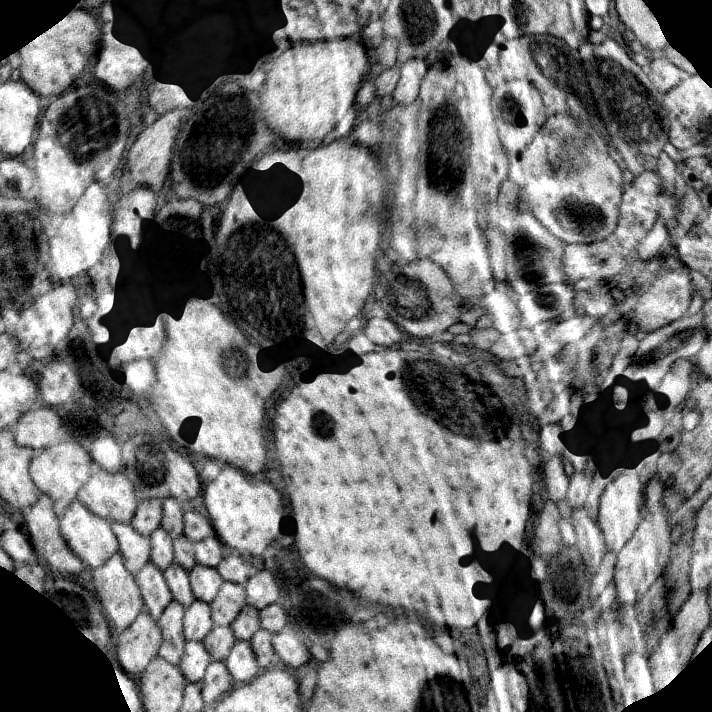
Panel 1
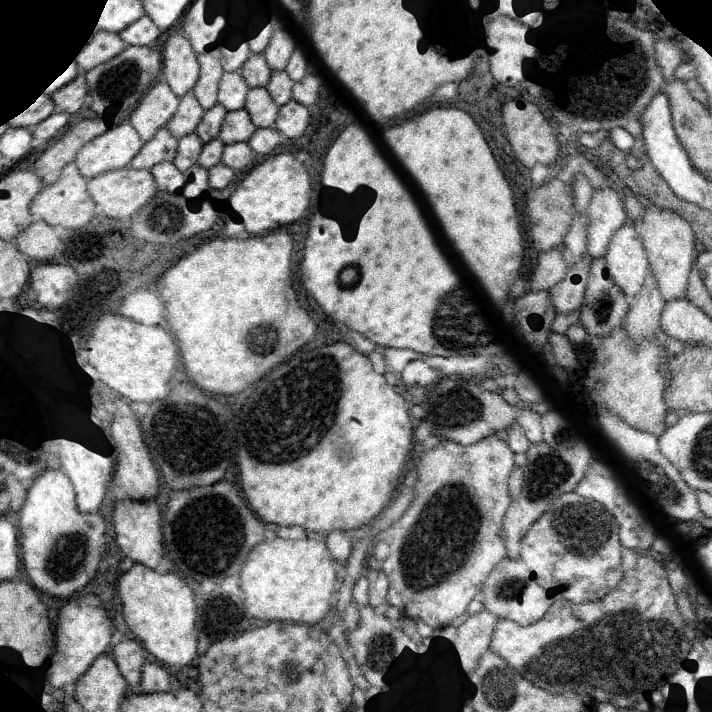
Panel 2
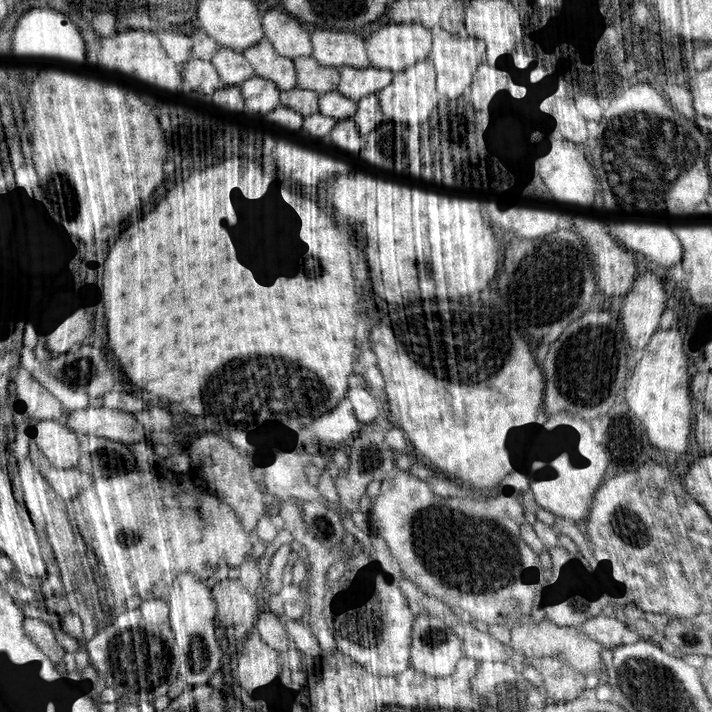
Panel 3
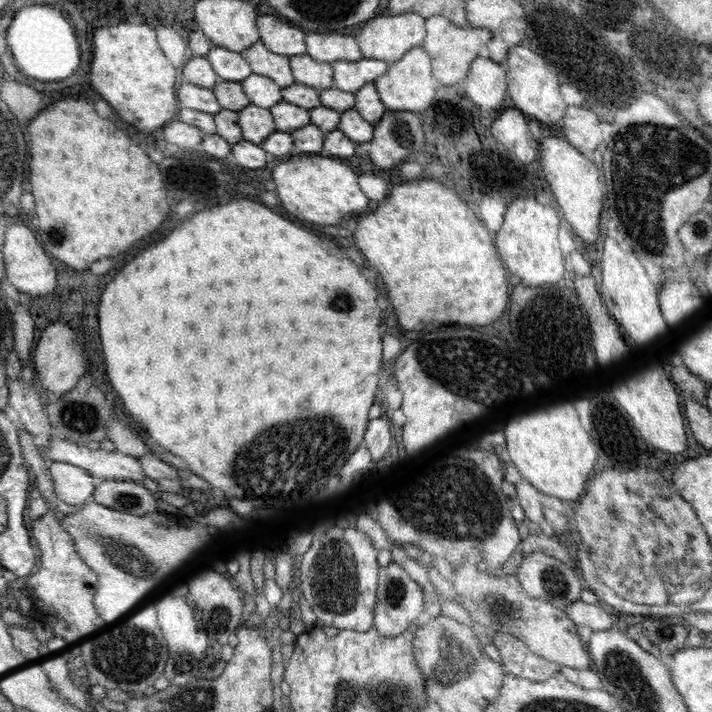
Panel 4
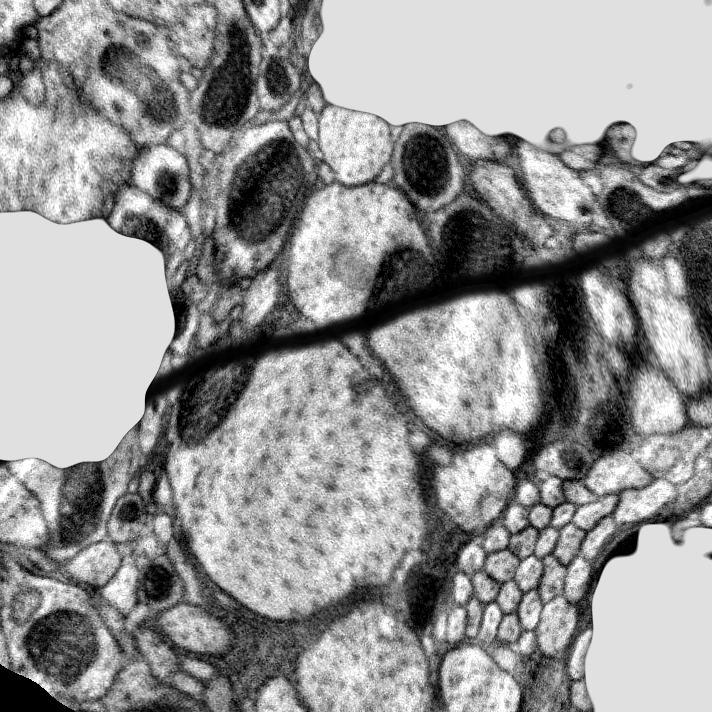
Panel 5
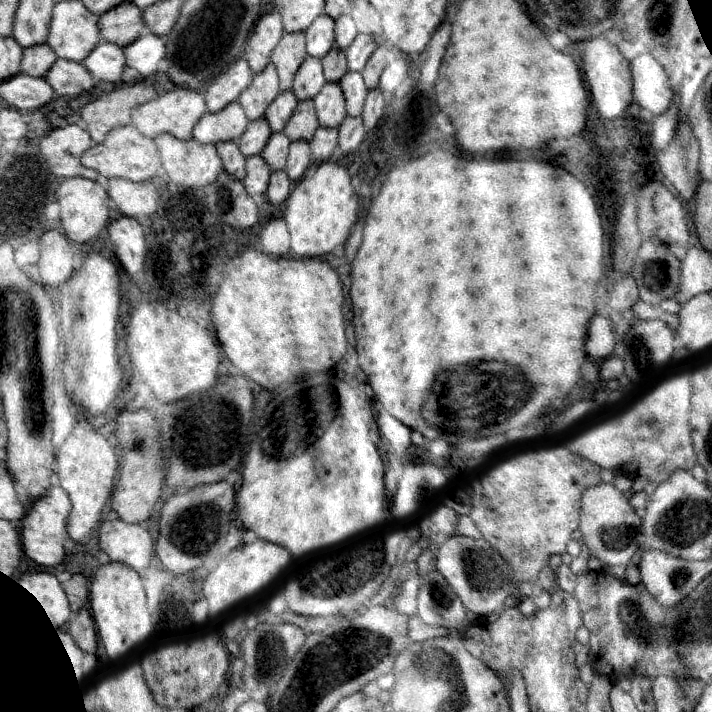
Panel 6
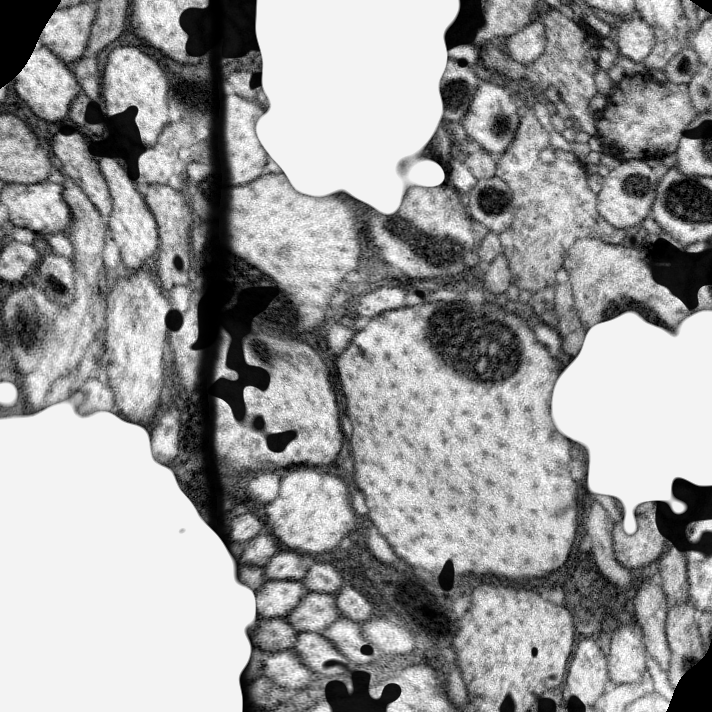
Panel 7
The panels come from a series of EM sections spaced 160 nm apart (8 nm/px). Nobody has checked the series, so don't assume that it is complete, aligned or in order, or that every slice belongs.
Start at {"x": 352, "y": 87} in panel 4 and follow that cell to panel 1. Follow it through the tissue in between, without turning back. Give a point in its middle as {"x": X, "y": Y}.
{"x": 135, "y": 548}

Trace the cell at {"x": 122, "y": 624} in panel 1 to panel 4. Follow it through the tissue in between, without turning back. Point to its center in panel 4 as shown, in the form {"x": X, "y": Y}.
{"x": 329, "y": 49}

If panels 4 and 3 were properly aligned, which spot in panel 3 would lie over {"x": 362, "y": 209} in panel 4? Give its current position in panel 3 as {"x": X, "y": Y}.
{"x": 343, "y": 173}

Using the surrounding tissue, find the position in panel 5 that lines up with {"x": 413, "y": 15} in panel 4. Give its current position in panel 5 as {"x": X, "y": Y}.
{"x": 671, "y": 499}

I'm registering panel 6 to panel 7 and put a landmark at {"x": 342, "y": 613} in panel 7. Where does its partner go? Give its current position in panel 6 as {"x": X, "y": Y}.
{"x": 369, "y": 100}

